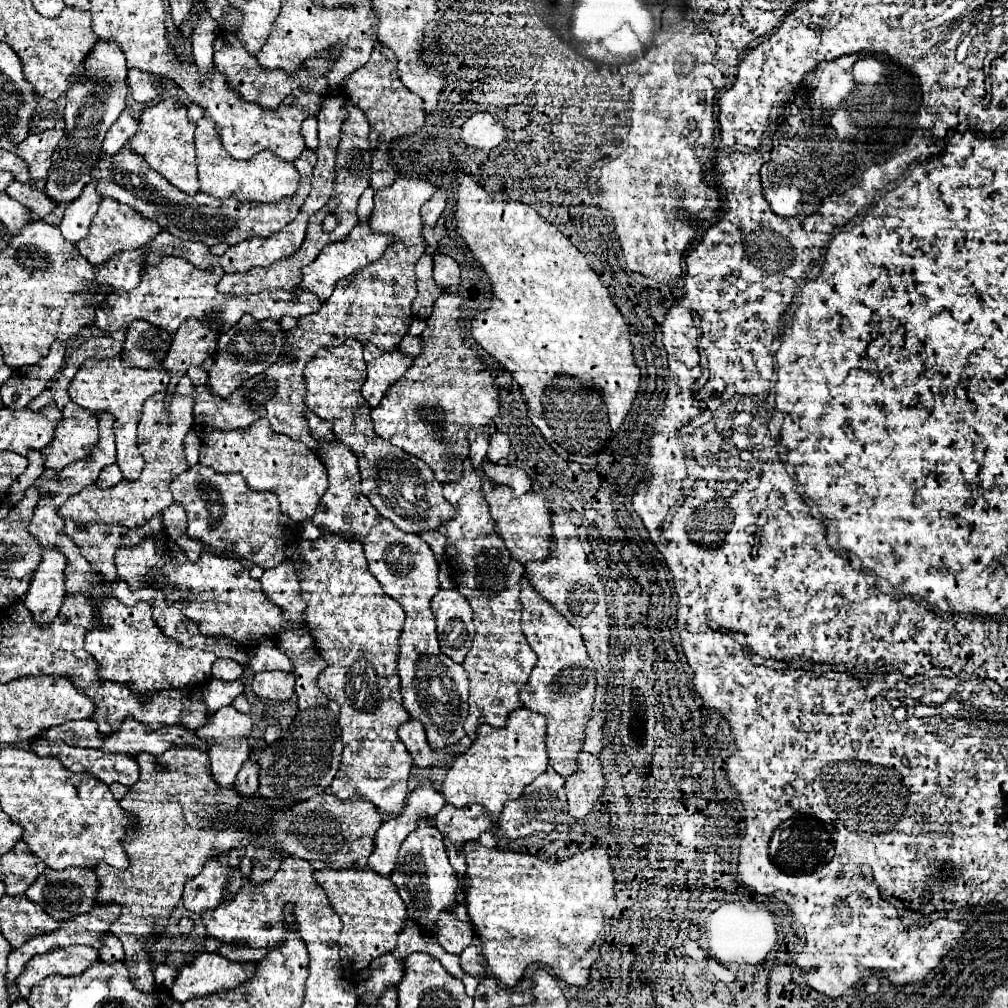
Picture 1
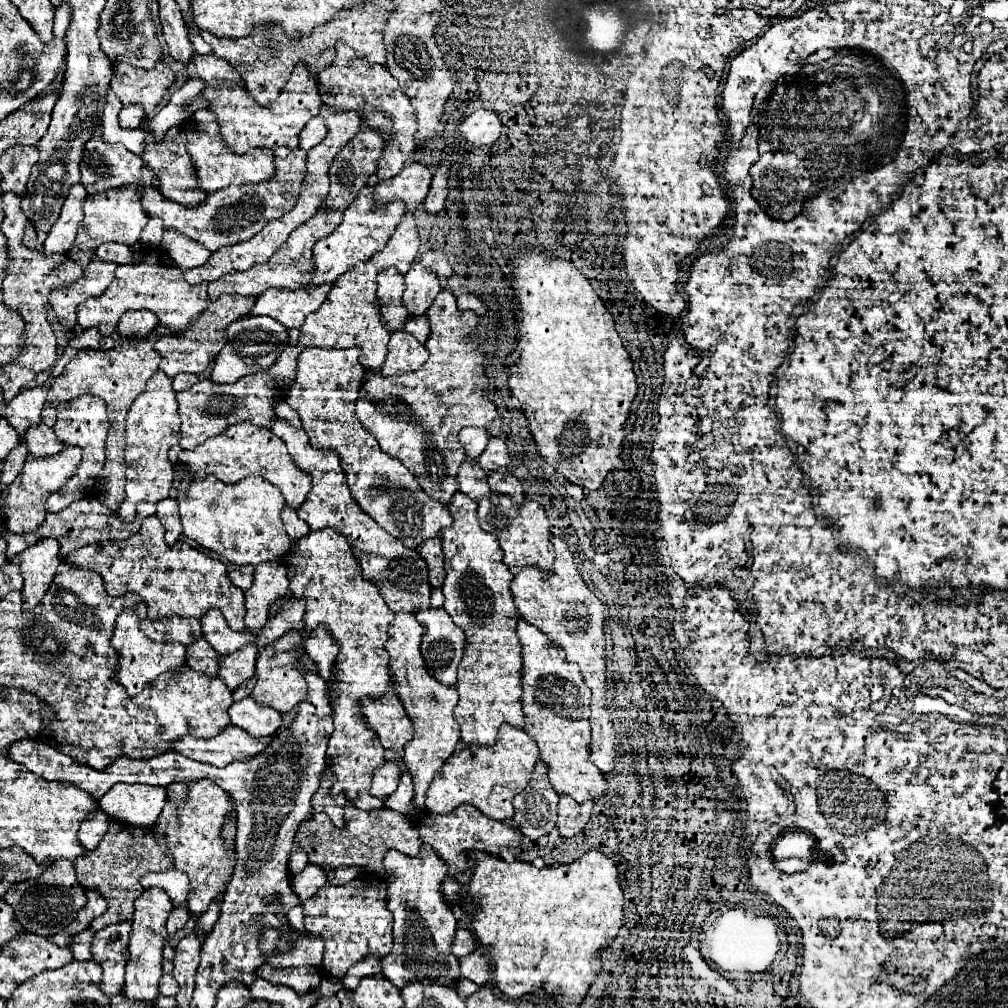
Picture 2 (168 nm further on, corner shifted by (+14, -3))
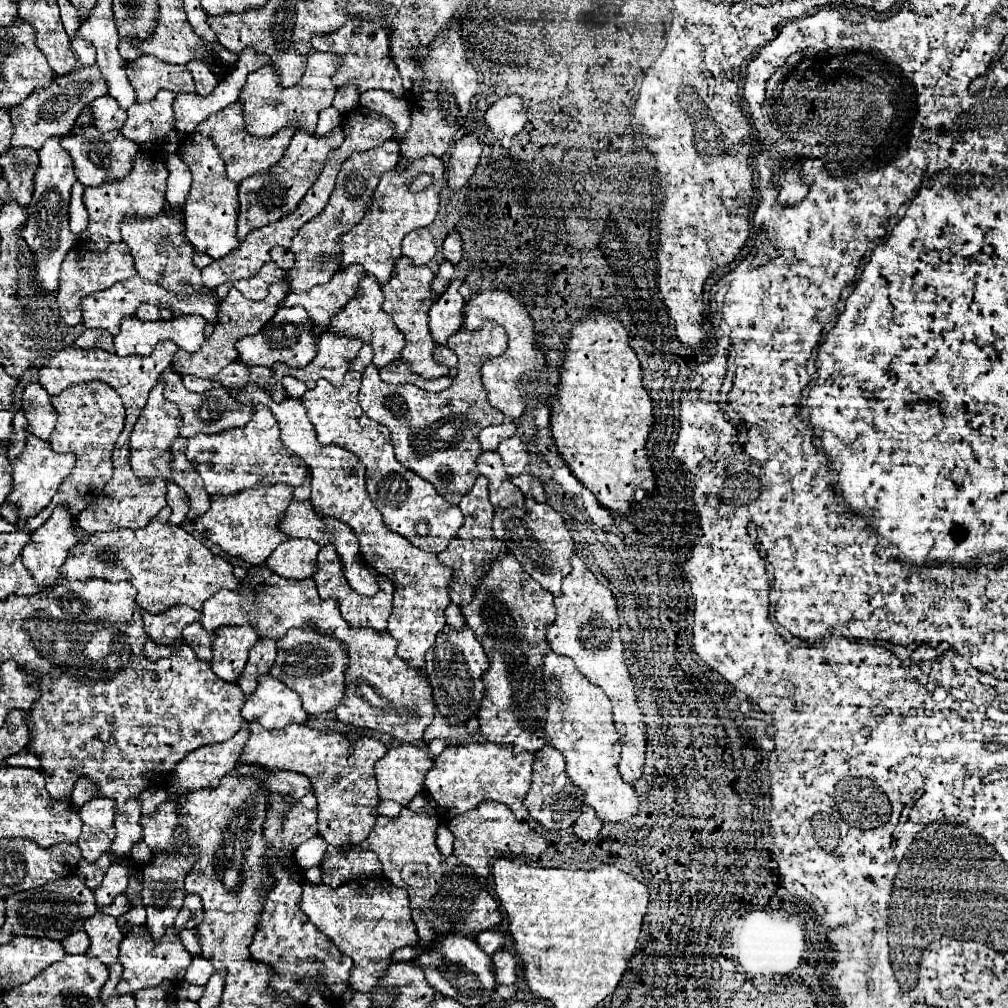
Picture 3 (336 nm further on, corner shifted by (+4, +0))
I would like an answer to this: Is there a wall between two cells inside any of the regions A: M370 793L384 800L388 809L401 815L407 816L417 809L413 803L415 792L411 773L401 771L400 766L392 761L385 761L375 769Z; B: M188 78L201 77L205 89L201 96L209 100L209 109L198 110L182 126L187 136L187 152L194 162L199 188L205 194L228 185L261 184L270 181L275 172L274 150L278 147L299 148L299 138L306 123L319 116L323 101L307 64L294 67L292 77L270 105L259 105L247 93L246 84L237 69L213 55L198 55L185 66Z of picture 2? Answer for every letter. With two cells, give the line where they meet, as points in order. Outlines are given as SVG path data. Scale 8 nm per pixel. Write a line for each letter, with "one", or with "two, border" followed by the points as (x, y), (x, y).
A: two, border (402, 771), (396, 789), (384, 800)
B: two, border (209, 107), (216, 115), (223, 142), (235, 152), (243, 153), (256, 147), (273, 150)

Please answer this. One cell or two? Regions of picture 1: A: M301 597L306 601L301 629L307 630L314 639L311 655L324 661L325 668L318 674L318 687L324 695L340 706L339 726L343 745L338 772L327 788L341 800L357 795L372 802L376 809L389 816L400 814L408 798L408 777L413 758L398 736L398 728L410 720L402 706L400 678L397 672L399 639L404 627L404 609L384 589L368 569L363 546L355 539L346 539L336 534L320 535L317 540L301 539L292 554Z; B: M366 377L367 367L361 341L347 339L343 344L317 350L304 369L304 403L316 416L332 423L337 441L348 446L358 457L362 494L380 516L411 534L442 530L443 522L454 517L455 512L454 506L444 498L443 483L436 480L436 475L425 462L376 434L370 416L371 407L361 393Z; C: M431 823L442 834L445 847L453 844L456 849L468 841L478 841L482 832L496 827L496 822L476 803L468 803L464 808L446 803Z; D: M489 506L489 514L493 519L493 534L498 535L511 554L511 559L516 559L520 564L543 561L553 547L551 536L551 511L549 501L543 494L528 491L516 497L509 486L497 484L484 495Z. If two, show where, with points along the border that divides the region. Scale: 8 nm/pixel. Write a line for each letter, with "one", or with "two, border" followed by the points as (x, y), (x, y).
A: one
B: one
C: one
D: one

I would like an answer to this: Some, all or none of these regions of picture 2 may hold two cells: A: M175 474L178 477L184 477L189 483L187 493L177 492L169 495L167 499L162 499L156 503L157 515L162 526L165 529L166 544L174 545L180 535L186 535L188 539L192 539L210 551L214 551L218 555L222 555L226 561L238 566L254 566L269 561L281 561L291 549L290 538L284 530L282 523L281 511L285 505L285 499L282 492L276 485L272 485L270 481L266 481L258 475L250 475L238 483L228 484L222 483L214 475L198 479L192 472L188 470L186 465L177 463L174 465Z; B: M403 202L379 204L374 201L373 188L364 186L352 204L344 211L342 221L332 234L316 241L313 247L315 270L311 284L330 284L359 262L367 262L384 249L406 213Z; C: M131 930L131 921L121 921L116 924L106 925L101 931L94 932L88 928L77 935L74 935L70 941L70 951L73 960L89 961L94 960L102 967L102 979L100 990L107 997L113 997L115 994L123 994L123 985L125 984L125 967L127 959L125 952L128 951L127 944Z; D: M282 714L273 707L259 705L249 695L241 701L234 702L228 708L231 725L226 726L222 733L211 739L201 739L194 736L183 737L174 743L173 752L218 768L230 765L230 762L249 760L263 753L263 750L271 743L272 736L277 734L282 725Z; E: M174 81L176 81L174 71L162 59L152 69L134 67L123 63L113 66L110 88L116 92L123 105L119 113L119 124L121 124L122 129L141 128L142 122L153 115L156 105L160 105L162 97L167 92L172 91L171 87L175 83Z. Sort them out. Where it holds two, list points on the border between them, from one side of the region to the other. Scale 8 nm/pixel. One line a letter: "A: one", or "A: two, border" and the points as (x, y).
A: two, border (175, 494), (178, 503), (178, 519), (183, 533)
B: one
C: two, border (94, 932), (90, 946), (92, 959)
D: two, border (231, 724), (243, 728), (255, 737), (271, 737)
E: two, border (123, 106), (137, 103), (148, 116)

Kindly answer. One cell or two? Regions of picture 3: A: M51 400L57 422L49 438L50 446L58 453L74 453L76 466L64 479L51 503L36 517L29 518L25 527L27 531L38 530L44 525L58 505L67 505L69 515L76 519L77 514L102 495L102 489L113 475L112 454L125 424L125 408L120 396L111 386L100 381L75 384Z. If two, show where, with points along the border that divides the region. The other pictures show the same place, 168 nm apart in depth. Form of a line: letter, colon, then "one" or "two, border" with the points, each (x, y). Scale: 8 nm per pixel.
A: one

